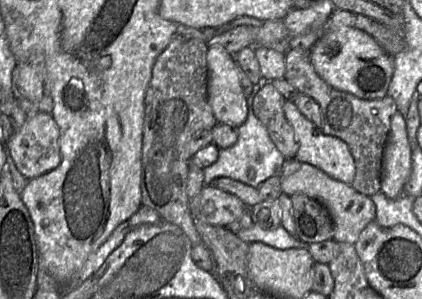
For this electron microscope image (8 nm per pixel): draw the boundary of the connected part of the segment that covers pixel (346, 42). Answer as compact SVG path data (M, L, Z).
M347 26L327 30L312 46L310 60L327 84L366 100L385 97L394 73L393 58L377 42L366 32Z

